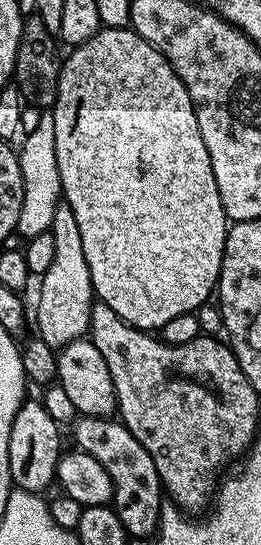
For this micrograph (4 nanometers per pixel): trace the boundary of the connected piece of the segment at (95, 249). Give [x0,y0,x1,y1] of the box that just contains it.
[52,28,228,332]

